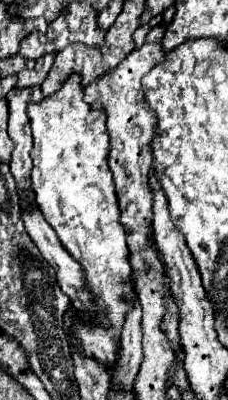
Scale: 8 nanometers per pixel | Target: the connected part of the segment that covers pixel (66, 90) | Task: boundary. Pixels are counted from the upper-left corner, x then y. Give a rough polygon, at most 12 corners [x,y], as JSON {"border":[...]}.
{"border":[[80,75],[28,103],[32,191],[112,329],[74,319],[116,359],[132,307],[102,109]]}

